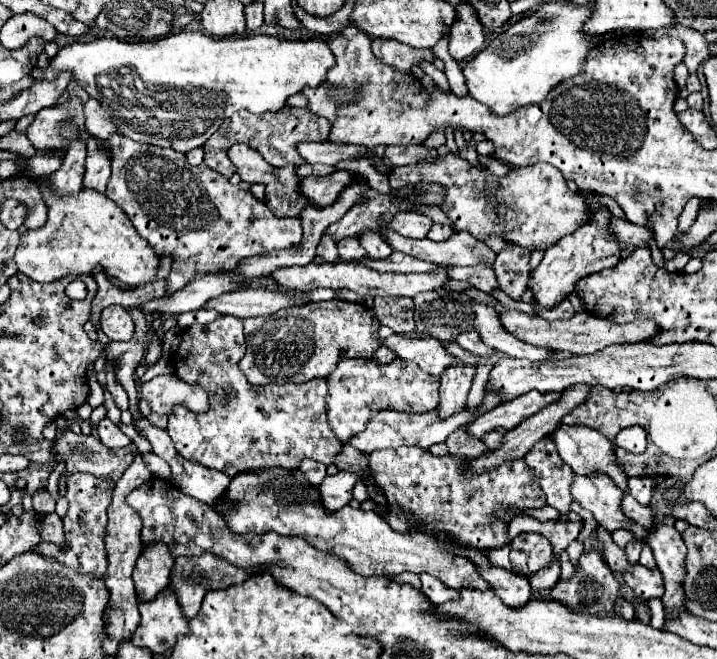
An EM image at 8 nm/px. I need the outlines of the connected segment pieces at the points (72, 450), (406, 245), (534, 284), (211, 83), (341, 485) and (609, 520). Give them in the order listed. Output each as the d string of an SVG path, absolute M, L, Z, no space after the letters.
M71 430L59 434L55 442L57 462L61 458L65 460L67 474L89 472L93 476L111 476L113 480L117 480L125 472L125 466L133 462L135 450L135 444L127 448L109 450L101 444L97 436L75 434Z
M389 230L385 240L393 250L439 266L493 266L497 256L483 240L473 238L469 232L455 232L449 240L433 242L429 238L403 238L401 234L393 234Z
M579 190L579 196L589 202L589 220L585 224L581 224L573 234L563 236L561 240L557 240L553 246L549 246L545 250L545 256L541 260L541 264L531 272L531 280L529 280L529 288L533 290L533 298L541 304L541 306L555 306L557 302L561 302L563 298L567 298L573 290L577 280L581 280L587 274L595 274L601 272L605 268L613 268L621 262L621 246L617 236L613 234L611 228L611 220L613 214L609 212L607 206L603 206L597 196L593 192L585 192Z
M179 30L177 34L169 34L165 38L159 38L159 40L149 40L149 42L121 42L121 40L115 40L115 38L97 38L97 40L91 40L91 42L73 42L73 44L67 44L63 46L55 58L49 60L49 66L47 68L39 68L35 66L29 76L33 78L33 82L55 82L57 80L57 74L61 72L71 72L71 80L81 84L85 88L85 92L91 96L91 98L97 98L101 102L101 106L105 106L105 110L109 110L109 114L113 114L119 130L133 138L133 140L139 140L139 142L149 142L149 144L155 144L155 146L161 146L161 148L173 148L177 152L189 152L191 148L197 148L201 144L205 144L217 130L219 130L219 124L225 120L225 118L231 118L237 110L245 108L253 114L263 114L263 112L277 112L285 106L285 100L293 94L297 94L301 88L305 86L317 86L325 80L325 74L327 74L327 68L331 68L335 62L331 50L327 48L327 44L323 40L277 40L275 36L267 36L267 34L255 34L255 36L249 36L249 38L211 38L207 34L201 34L201 32L191 32L191 30Z
M339 470L335 476L327 476L325 482L321 482L321 502L325 502L327 510L339 510L353 498L353 486L359 480L359 472L347 472Z
M575 474L571 484L571 496L575 502L581 504L581 508L589 510L599 526L603 526L605 530L615 532L617 528L629 528L639 536L639 540L645 538L647 530L641 526L633 526L633 522L629 522L621 514L619 504L623 498L623 490L617 488L607 474Z

